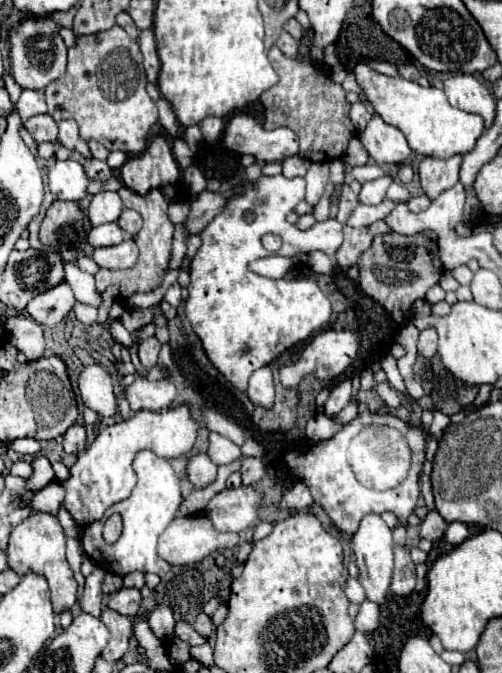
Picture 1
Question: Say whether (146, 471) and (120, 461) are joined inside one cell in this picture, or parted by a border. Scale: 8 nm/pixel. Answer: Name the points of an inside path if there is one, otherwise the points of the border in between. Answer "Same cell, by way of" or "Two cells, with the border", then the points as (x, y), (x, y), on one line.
Two cells, with the border (118, 503), (126, 500), (136, 486), (136, 474), (132, 463), (135, 456), (141, 450), (152, 450), (161, 458), (171, 461)

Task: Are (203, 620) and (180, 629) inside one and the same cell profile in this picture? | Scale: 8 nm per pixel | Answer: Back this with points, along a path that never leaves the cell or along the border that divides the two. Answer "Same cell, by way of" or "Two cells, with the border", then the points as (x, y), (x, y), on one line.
Two cells, with the border (193, 625), (195, 627), (195, 630), (201, 636), (212, 638)

